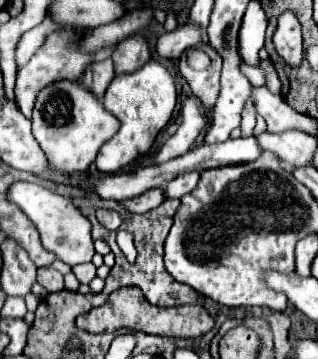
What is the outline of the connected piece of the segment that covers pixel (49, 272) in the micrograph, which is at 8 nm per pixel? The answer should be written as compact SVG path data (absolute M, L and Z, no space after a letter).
M43 267L43 269L37 269L37 283L43 285L49 293L55 293L63 289L63 275L53 267Z

